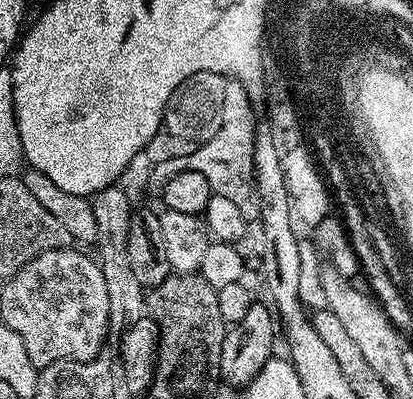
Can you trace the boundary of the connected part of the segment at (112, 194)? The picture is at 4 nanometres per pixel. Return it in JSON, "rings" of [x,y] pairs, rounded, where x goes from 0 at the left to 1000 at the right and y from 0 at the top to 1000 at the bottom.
{"rings":[[[276,461],[259,474],[242,476],[225,491],[225,529],[230,531],[235,602],[230,624],[237,627],[237,659],[257,704],[262,777],[264,777],[264,835],[262,865],[278,860],[288,827],[298,827],[312,807],[322,807],[332,792],[356,782],[356,737],[351,722],[337,712],[337,702],[320,684],[317,652],[310,649],[308,594],[315,581],[315,541],[322,511],[315,511],[305,481]]]}

